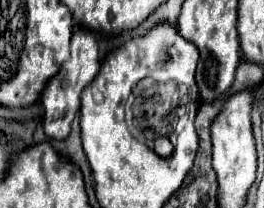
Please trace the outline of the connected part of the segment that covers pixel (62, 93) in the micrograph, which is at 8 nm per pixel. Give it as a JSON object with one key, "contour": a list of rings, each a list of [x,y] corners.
{"contour":[[[79,29],[77,33],[73,33],[71,37],[71,55],[69,59],[61,65],[59,73],[53,75],[43,93],[41,93],[41,103],[45,107],[45,115],[43,115],[43,129],[49,137],[55,137],[55,139],[63,139],[69,135],[69,129],[71,129],[71,121],[75,117],[75,113],[79,111],[79,105],[81,105],[81,93],[83,89],[95,79],[95,75],[99,73],[99,53],[97,53],[97,39],[93,33],[85,31],[85,29]]]}

